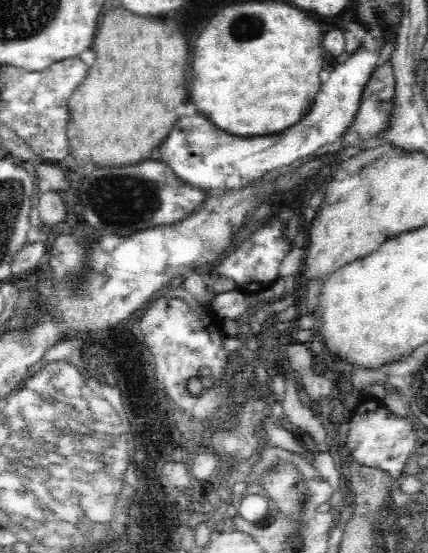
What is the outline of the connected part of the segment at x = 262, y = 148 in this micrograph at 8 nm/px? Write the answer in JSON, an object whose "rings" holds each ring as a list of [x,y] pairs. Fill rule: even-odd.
{"rings":[[[360,48],[350,54],[346,62],[331,68],[328,80],[321,83],[315,94],[310,112],[288,130],[260,137],[241,137],[214,126],[204,114],[180,112],[182,118],[176,120],[176,126],[169,130],[151,158],[168,166],[184,184],[210,194],[244,188],[281,166],[313,157],[317,148],[338,140],[351,125],[358,110],[360,93],[374,72],[372,67],[378,54]]]}

